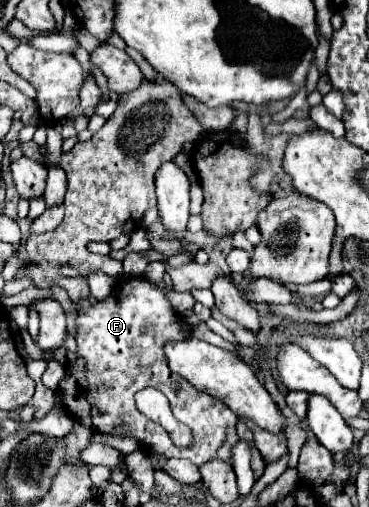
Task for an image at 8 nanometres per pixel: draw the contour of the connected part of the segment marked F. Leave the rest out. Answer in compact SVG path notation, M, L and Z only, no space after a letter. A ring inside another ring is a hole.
M121 279L109 297L77 315L77 359L67 365L59 385L59 395L67 411L79 423L101 433L109 433L115 423L123 423L127 435L139 439L145 451L189 459L195 465L209 459L229 461L231 447L237 443L237 415L223 401L197 391L167 365L163 345L167 341L181 341L183 325L185 321L171 309L155 285L141 279ZM147 385L163 391L173 415L193 429L195 441L187 451L177 449L169 433L135 407L135 393Z

